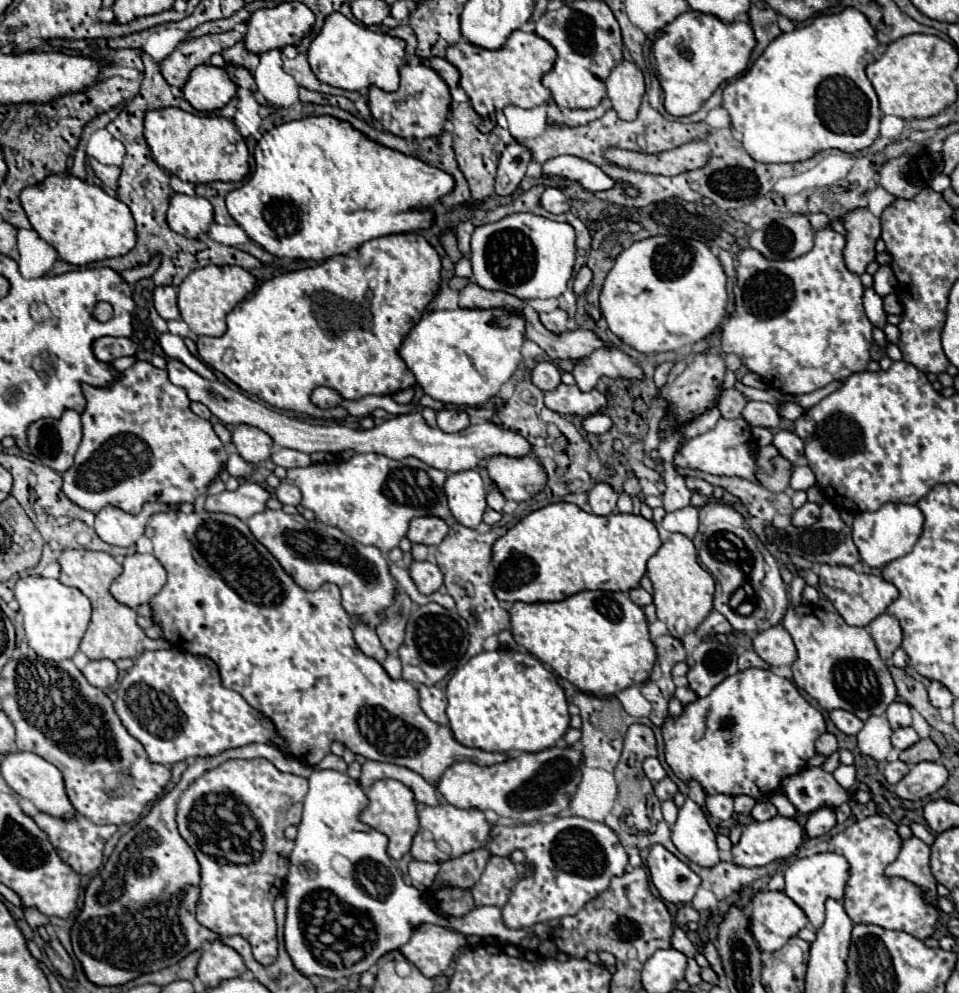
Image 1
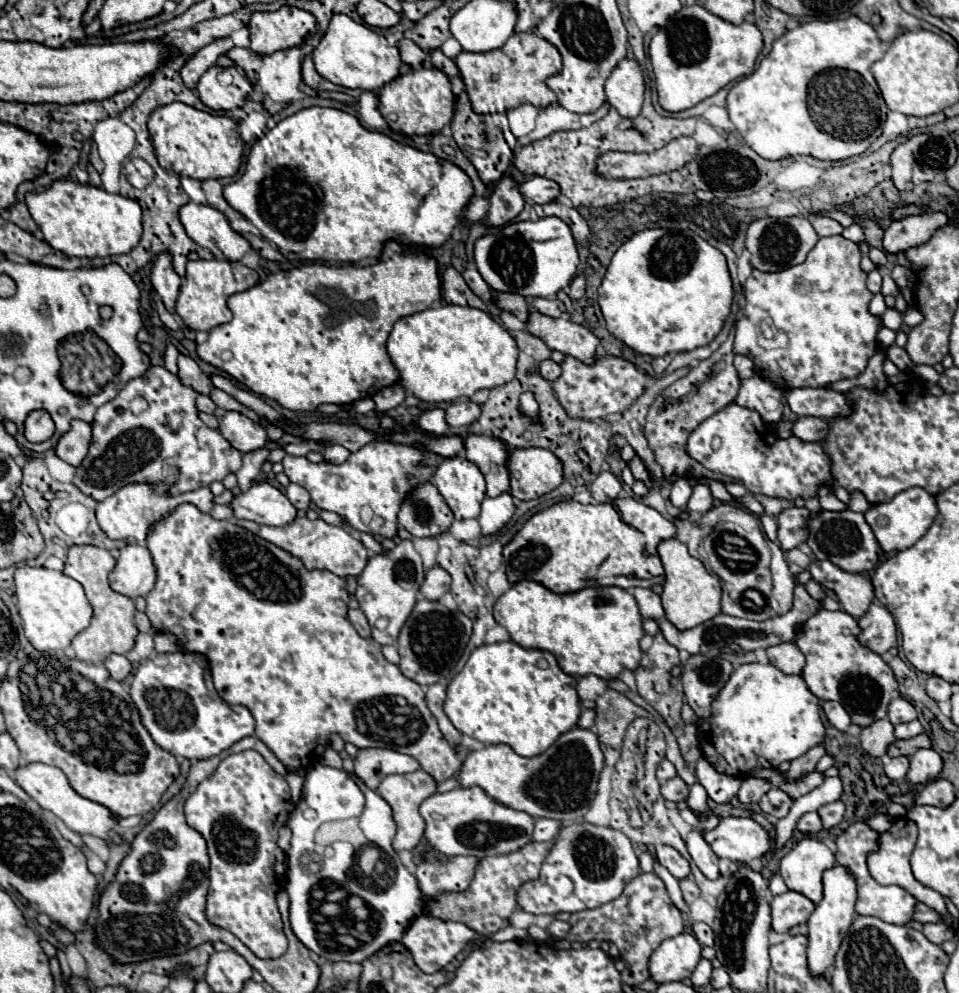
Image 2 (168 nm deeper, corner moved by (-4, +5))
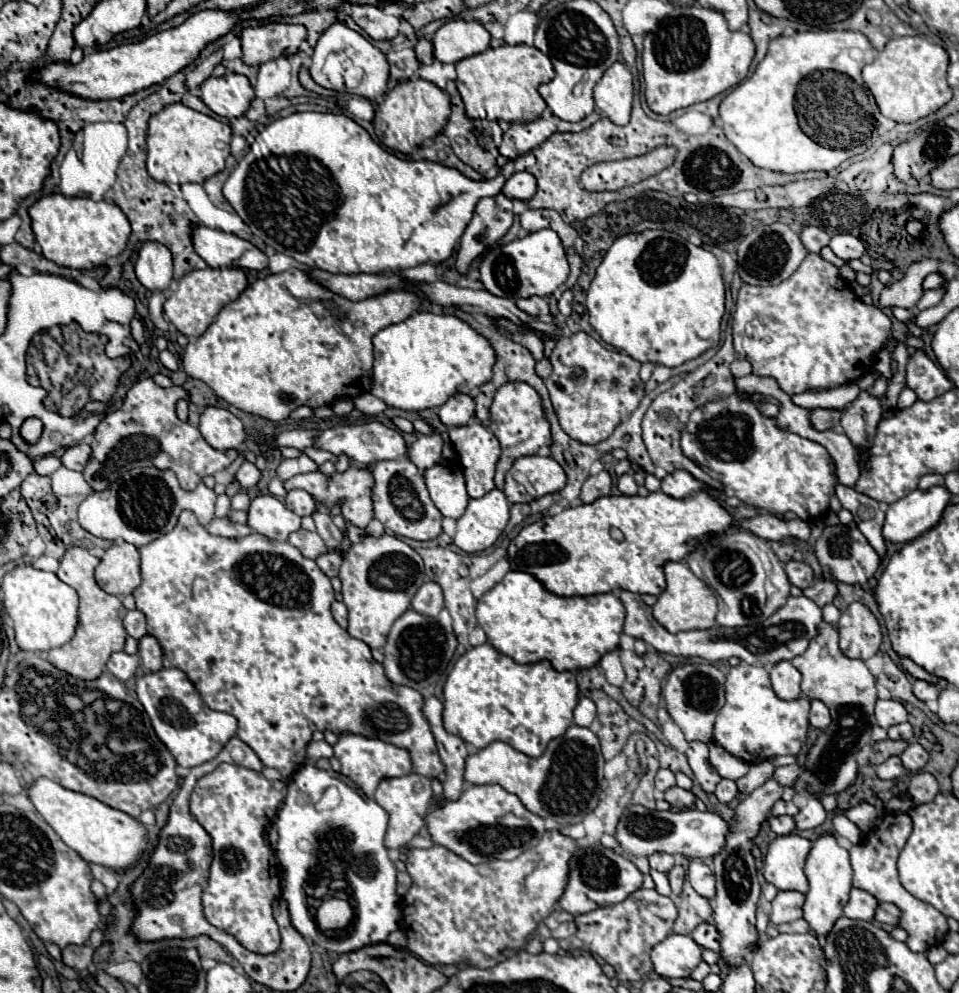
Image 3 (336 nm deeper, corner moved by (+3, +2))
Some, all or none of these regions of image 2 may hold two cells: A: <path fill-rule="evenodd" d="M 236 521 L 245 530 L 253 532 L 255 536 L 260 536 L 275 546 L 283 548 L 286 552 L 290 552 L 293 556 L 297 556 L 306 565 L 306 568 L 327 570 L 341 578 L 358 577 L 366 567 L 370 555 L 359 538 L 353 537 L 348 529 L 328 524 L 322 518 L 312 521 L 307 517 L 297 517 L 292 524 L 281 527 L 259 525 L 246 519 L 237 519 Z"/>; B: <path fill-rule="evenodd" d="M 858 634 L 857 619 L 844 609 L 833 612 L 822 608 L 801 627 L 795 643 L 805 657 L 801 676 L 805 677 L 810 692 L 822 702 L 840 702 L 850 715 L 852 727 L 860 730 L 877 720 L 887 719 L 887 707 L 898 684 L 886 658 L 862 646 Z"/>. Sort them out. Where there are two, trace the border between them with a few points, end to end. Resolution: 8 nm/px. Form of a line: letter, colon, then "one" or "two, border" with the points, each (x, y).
A: one
B: one

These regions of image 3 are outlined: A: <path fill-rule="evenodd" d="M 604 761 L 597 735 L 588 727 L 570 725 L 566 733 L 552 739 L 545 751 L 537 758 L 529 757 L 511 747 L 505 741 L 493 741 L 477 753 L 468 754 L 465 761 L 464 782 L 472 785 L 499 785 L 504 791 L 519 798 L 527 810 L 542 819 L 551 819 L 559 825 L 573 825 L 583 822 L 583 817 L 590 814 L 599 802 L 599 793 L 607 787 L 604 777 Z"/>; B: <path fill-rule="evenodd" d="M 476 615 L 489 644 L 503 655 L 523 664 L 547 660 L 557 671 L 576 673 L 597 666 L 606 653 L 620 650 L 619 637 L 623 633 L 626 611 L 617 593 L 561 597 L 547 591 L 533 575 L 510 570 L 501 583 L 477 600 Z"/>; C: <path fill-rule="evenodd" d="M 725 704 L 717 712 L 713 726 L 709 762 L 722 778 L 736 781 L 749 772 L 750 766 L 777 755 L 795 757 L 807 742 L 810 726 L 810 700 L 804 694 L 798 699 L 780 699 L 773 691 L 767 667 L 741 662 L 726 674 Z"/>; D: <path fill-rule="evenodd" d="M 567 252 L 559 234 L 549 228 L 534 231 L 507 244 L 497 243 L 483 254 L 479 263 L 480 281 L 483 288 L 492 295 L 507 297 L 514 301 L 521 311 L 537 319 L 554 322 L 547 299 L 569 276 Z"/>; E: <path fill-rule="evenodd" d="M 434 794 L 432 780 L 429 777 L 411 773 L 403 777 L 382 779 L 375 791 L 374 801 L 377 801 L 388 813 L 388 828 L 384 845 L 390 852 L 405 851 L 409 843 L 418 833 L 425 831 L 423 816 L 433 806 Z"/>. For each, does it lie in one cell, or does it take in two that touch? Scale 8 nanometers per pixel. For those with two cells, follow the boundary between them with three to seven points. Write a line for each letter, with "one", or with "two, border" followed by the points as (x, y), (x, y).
A: one
B: one
C: two, border (712, 742), (718, 744), (729, 754), (740, 758), (749, 766)
D: two, border (546, 299), (536, 295), (517, 298), (514, 302)
E: one

